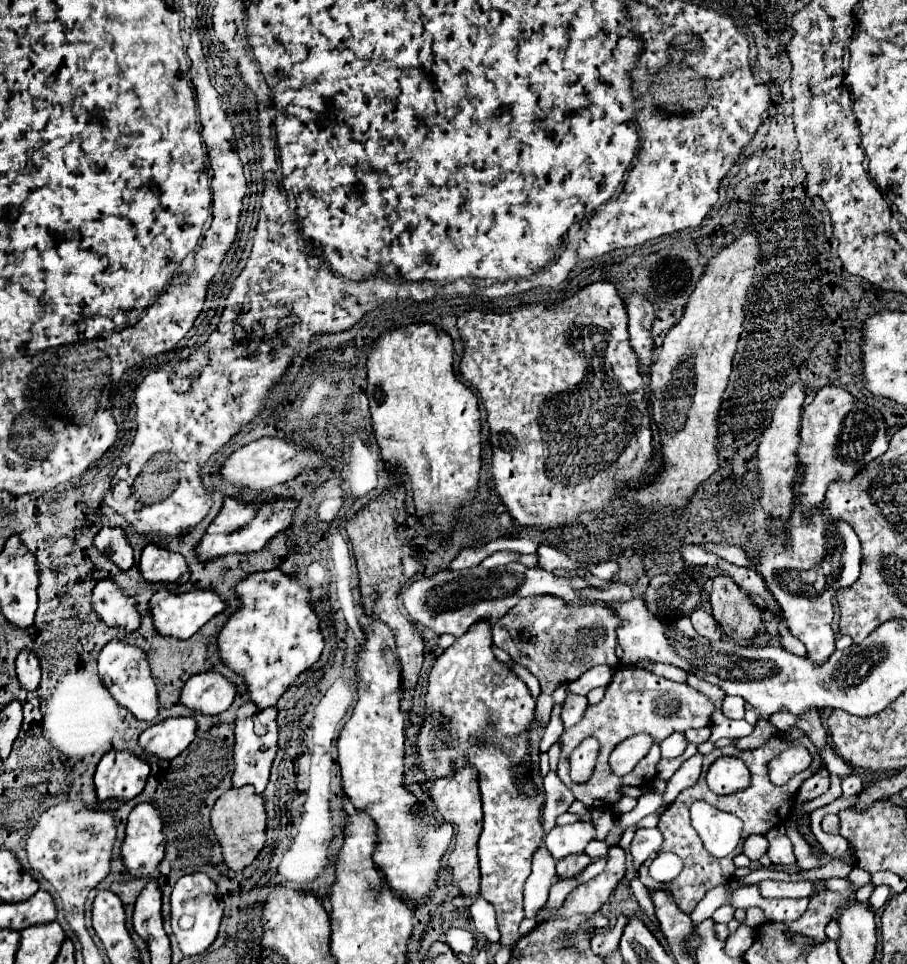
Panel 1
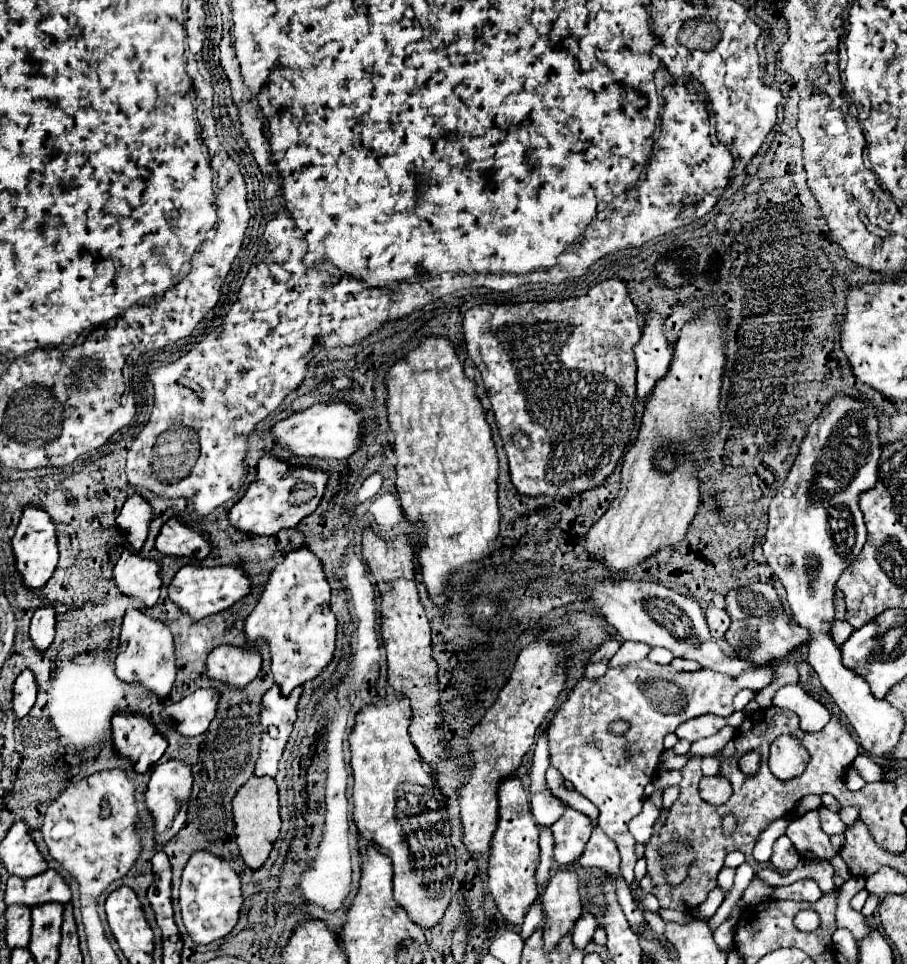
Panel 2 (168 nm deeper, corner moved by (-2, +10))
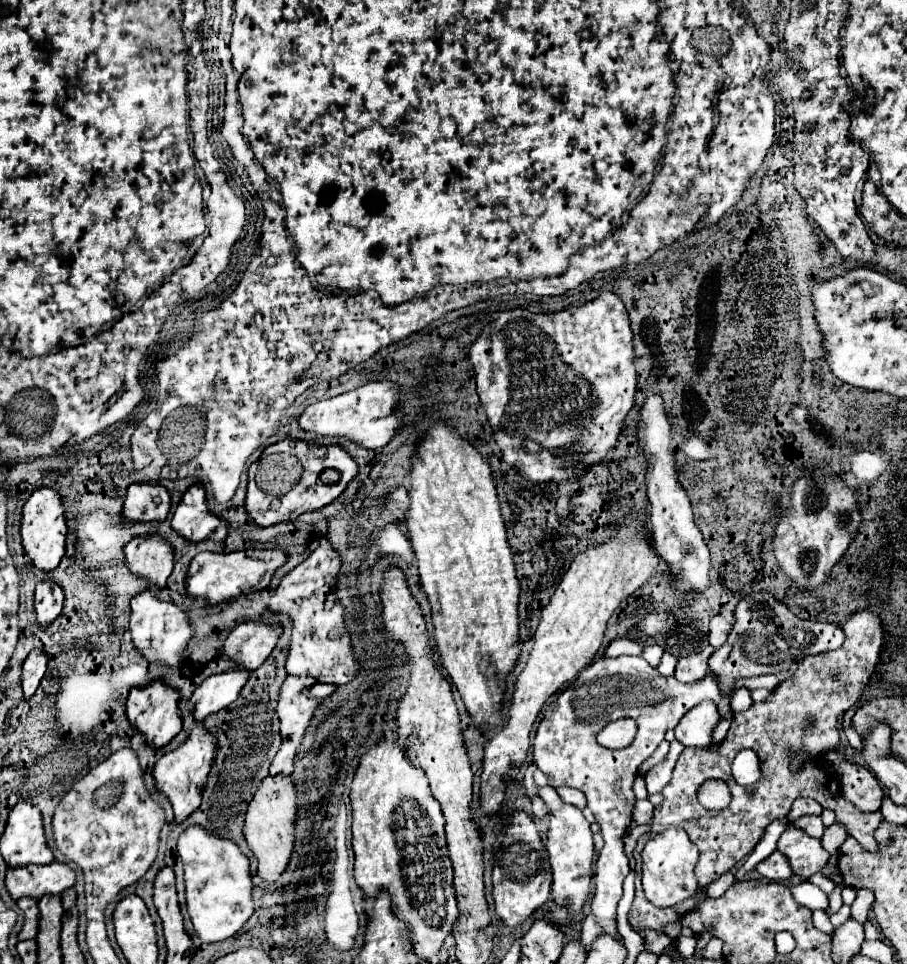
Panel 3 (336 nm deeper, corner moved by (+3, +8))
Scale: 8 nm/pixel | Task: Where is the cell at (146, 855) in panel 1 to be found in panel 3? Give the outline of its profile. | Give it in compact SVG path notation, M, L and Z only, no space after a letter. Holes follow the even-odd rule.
M196 726L190 736L186 738L184 744L180 744L176 750L166 752L156 768L154 768L154 778L156 786L162 794L170 796L172 808L174 808L174 820L182 822L186 820L202 802L202 790L206 786L206 778L210 774L210 766L214 762L216 754L216 738L210 730L204 730L204 726Z

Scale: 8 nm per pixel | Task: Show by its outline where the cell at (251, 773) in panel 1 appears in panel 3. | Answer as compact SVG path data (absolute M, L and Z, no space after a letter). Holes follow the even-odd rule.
M288 676L284 686L282 686L282 692L280 692L280 700L278 700L278 716L280 716L280 734L284 738L284 744L280 746L272 766L270 766L270 776L276 776L276 774L284 774L284 776L290 776L294 772L294 760L296 760L296 754L298 754L298 748L300 748L300 742L304 738L304 732L316 712L316 708L322 704L322 700L326 700L330 694L334 694L336 686L328 686L328 684L320 684L316 682L316 678L312 678L312 688L302 688L300 682L296 680L296 676Z

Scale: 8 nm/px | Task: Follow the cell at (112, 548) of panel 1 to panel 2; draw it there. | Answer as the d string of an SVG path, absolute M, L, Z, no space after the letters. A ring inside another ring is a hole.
M133 494L131 498L127 498L127 502L121 508L121 514L117 516L115 524L119 530L127 534L127 542L135 552L141 550L147 538L151 518L153 518L153 510L139 494Z

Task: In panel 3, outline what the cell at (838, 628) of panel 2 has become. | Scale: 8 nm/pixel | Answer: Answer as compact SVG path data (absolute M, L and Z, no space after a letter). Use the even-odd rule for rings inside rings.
M752 592L752 594L744 596L740 600L734 616L736 616L736 624L732 626L732 632L730 632L726 644L722 648L718 648L710 656L710 662L708 662L710 672L714 672L718 682L722 682L722 690L726 690L726 686L730 686L730 690L732 690L734 682L738 678L750 678L750 676L762 676L762 674L778 674L778 672L790 670L792 666L796 666L796 662L800 658L804 658L808 654L820 654L820 652L828 652L828 650L836 650L844 642L844 634L842 634L840 626L824 624L824 622L800 620L782 602L778 602L776 598L772 598L770 594L764 594L764 592Z

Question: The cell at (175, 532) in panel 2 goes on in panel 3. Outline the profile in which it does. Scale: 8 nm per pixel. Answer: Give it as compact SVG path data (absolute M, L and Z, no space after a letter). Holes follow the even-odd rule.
M192 484L186 490L174 512L172 528L190 542L224 540L228 534L226 520L208 510L202 484Z

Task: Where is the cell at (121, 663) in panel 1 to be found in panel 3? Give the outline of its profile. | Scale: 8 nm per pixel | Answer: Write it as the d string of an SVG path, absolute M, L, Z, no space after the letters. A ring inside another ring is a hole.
M150 588L142 590L132 598L132 616L130 616L130 632L134 638L136 648L148 658L150 662L162 662L166 666L176 666L182 658L182 652L186 650L190 638L194 636L194 630L190 626L188 610L176 606L172 600L162 600L156 594L152 594Z

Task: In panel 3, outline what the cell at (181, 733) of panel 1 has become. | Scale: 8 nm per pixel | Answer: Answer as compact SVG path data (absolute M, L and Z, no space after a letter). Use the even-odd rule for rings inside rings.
M228 670L228 672L206 678L196 688L190 700L190 704L196 702L194 720L202 722L206 716L216 714L218 710L232 704L242 692L242 686L248 682L248 678L250 678L248 670Z

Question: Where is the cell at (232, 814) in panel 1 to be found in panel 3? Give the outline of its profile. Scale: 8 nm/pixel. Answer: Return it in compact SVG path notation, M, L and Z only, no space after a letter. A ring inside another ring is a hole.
M290 776L280 778L264 778L262 786L254 794L252 802L248 804L244 836L248 846L258 858L258 876L268 884L278 882L280 874L286 870L290 862L290 854L294 850L294 822L298 816L298 802L296 802L296 782Z

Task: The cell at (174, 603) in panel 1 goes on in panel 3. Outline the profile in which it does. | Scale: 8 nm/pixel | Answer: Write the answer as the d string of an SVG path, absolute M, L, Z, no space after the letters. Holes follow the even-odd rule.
M238 550L230 554L202 552L190 564L186 588L192 596L204 596L206 602L218 604L254 590L268 588L274 572L286 562L288 562L288 554L284 550Z

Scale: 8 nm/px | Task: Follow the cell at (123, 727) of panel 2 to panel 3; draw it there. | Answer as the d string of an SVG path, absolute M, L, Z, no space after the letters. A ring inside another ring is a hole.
M158 680L150 682L150 686L144 688L132 688L126 702L126 714L128 720L142 732L142 736L148 740L150 746L162 748L182 730L182 716L178 704L180 704L180 694L164 680Z

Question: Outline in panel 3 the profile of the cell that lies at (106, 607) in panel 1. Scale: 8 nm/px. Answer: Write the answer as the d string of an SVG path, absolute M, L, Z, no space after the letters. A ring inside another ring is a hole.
M136 536L126 546L126 566L132 574L148 578L160 588L166 586L168 576L174 568L174 548L162 536Z

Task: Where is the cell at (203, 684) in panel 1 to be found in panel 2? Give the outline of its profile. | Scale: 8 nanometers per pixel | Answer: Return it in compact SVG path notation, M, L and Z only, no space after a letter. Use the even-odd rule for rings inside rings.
M219 646L207 656L207 678L233 688L247 686L261 668L261 656L235 646Z

